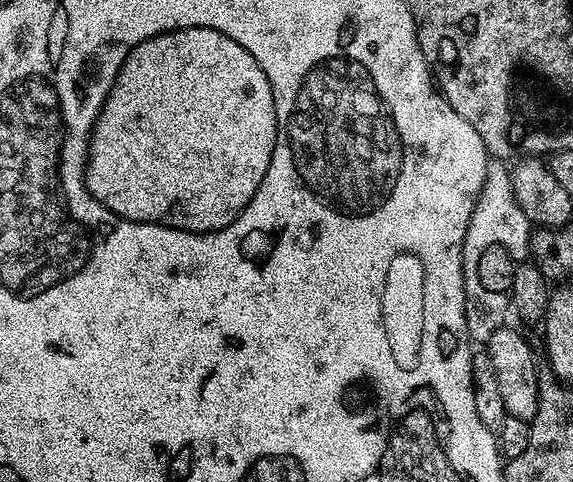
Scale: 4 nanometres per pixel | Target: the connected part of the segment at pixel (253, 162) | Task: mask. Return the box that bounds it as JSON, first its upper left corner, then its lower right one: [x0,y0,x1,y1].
[86,26,278,234]

